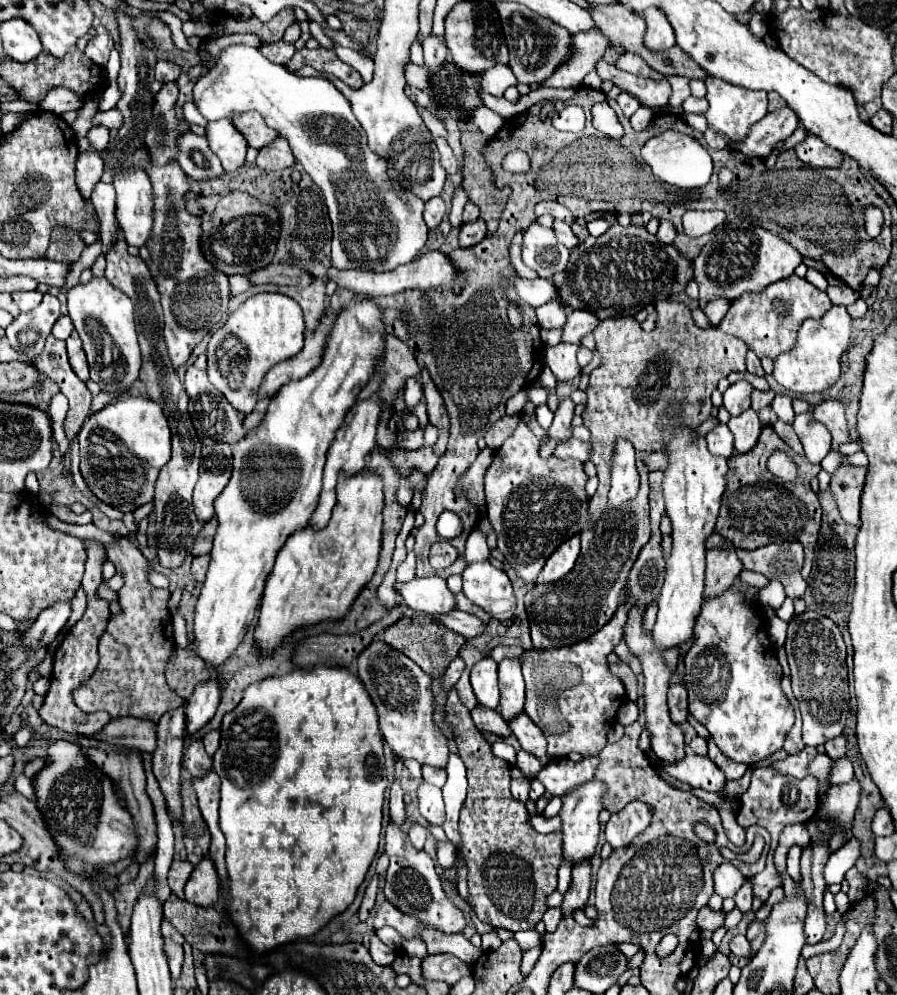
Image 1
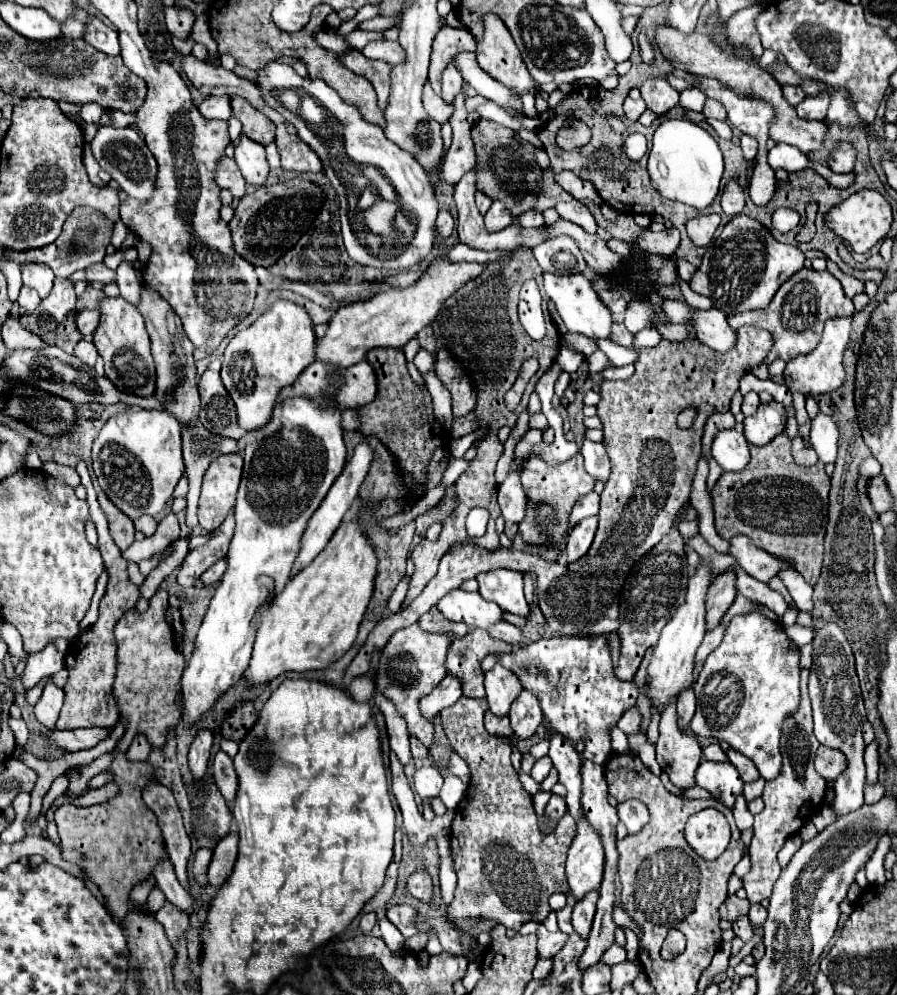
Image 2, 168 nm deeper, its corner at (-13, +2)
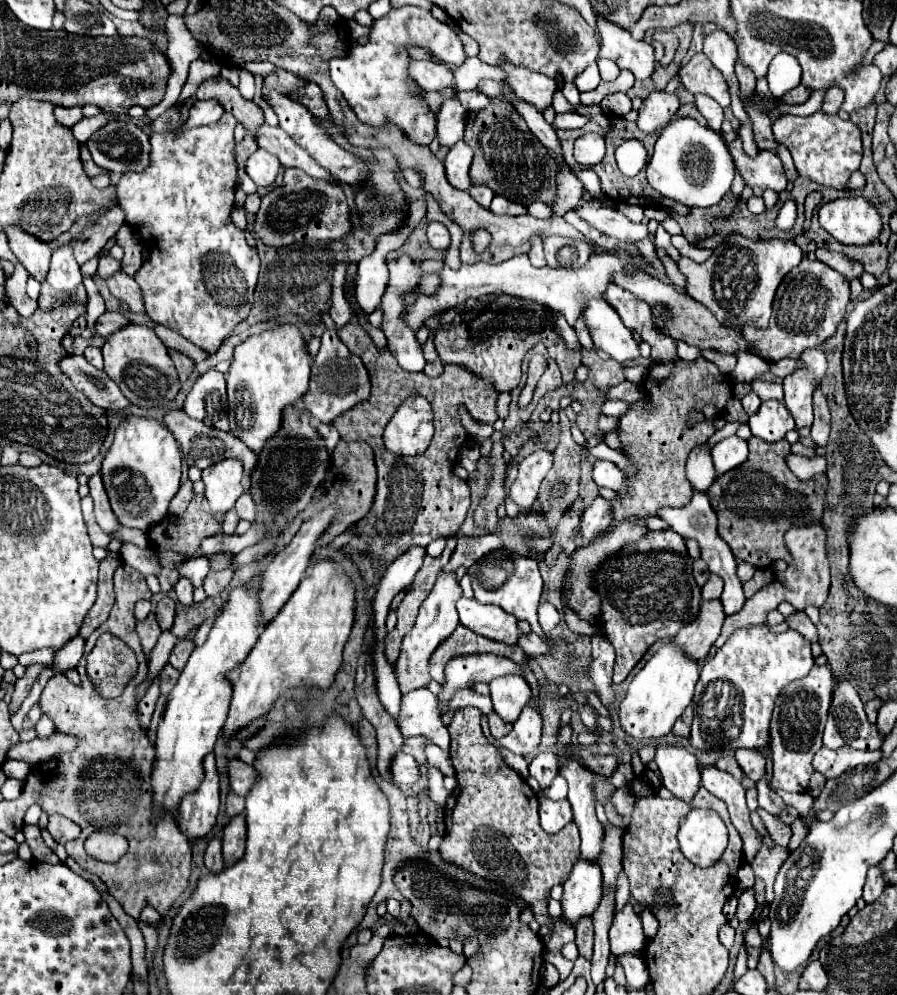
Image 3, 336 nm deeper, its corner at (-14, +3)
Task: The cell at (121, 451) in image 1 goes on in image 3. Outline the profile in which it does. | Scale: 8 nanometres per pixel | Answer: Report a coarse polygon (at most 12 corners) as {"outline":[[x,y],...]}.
{"outline":[[131,416],[103,460],[121,526],[165,518],[181,452],[157,420]]}

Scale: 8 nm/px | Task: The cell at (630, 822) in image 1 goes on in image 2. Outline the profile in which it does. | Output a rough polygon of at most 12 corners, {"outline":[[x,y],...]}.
{"outline":[[638,799],[618,803],[618,817],[628,833],[638,833],[650,811]]}

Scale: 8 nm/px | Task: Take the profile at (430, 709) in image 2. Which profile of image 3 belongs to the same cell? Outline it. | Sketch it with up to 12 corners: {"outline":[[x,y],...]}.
{"outline":[[427,688],[401,696],[397,726],[449,750],[449,732]]}

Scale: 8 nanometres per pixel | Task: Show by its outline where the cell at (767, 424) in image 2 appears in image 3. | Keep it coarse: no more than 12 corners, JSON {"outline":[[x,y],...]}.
{"outline":[[767,400],[749,418],[753,436],[785,438],[795,422],[783,400]]}

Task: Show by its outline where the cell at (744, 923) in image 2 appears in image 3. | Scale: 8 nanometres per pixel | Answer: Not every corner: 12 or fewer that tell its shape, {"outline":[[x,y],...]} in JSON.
{"outline":[[747,888],[739,896],[737,918],[749,920],[757,910],[755,890]]}

